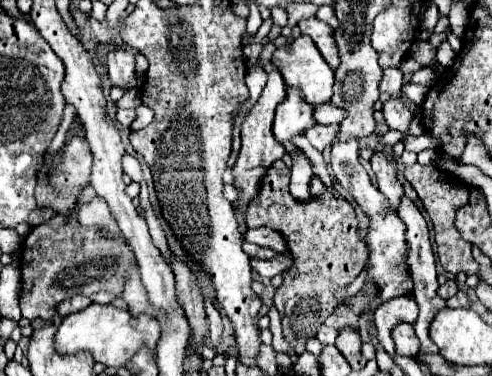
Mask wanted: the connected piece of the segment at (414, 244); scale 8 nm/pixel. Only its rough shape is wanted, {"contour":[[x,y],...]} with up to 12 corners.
{"contour":[[403,195],[397,209],[407,225],[409,269],[415,281],[421,353],[437,353],[431,317],[447,303],[437,295],[427,221]]}

